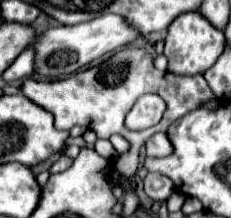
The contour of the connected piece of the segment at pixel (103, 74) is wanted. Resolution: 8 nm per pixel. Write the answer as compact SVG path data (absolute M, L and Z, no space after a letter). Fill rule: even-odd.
M125 47L117 53L113 53L105 63L101 63L97 67L91 67L91 69L85 69L85 71L79 71L79 73L73 73L69 79L59 79L59 81L27 79L21 85L21 93L29 101L33 101L35 105L49 111L55 117L55 127L57 129L67 129L69 131L71 127L79 125L83 129L93 129L97 133L97 137L103 137L103 139L109 139L115 133L123 135L131 143L131 149L115 161L115 169L121 175L127 175L131 179L131 183L135 185L133 175L137 173L137 165L139 165L139 147L145 145L145 141L153 133L167 131L173 121L181 119L189 111L197 109L205 101L213 99L213 91L209 89L203 75L175 77L171 73L159 73L151 65L151 61L153 61L153 57L145 49ZM145 93L155 93L161 99L165 99L167 111L155 127L145 129L145 131L131 131L131 129L125 127L125 115L131 111L135 101Z

